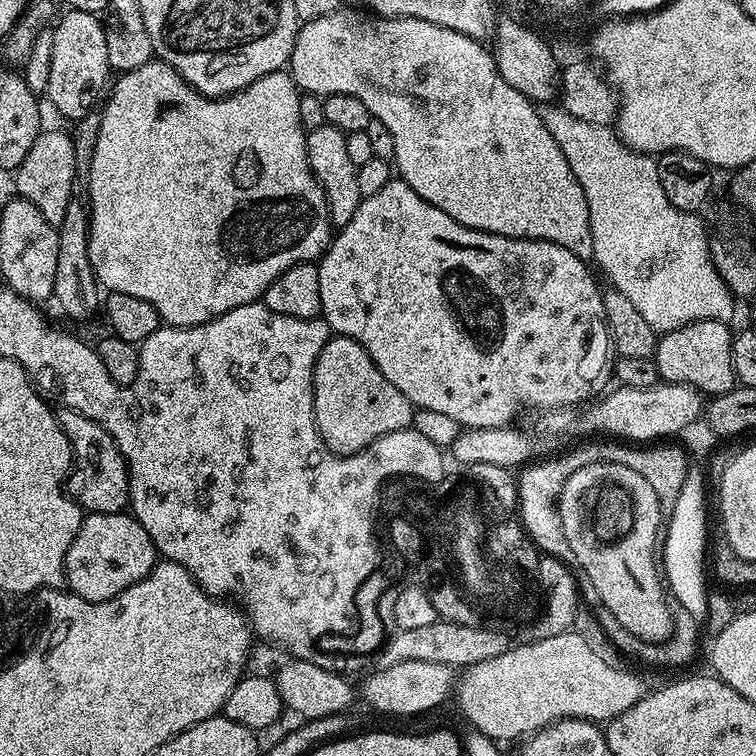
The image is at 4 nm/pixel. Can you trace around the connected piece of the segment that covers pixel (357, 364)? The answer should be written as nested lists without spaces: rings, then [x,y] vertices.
[[[333,335],[322,346],[312,375],[314,418],[326,447],[335,456],[353,456],[368,448],[378,438],[412,427],[414,405],[398,386],[390,386],[374,366],[370,354],[345,336]]]

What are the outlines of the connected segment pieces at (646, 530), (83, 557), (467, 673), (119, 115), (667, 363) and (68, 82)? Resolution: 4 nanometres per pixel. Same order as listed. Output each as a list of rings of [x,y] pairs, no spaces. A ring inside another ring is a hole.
[[[596,464],[596,468],[584,468],[584,472],[576,472],[576,476],[568,480],[560,512],[564,512],[564,533],[575,567],[590,574],[590,582],[594,582],[594,590],[598,590],[598,598],[602,598],[606,610],[610,610],[610,614],[614,614],[614,618],[618,618],[618,622],[622,622],[622,626],[640,640],[648,640],[652,644],[667,640],[672,635],[672,610],[669,601],[664,601],[666,588],[658,571],[662,509],[654,486],[650,486],[642,474],[626,466]]]
[[[127,511],[115,512],[114,514],[89,512],[81,519],[78,534],[74,538],[74,542],[70,542],[70,550],[64,559],[66,588],[67,591],[83,600],[106,602],[110,598],[122,594],[122,590],[126,590],[142,578],[146,578],[146,574],[150,574],[150,570],[157,562],[158,553],[154,542],[150,538],[150,534],[146,534],[142,522],[138,522],[135,516]]]
[[[573,630],[554,634],[554,638],[529,639],[528,644],[510,646],[498,658],[478,662],[463,669],[454,684],[454,700],[460,703],[471,727],[491,740],[516,740],[527,738],[534,732],[553,724],[555,720],[590,720],[607,722],[630,710],[646,694],[646,687],[632,672],[623,666],[602,662]]]
[[[159,58],[146,62],[146,66],[138,66],[138,70],[123,73],[117,80],[120,81],[111,85],[101,111],[101,129],[98,130],[93,164],[90,166],[86,197],[86,204],[90,209],[90,266],[97,281],[108,292],[131,294],[134,298],[142,298],[142,302],[150,302],[150,306],[158,310],[165,325],[193,328],[238,306],[257,303],[270,286],[270,282],[274,282],[278,274],[290,270],[290,266],[319,261],[334,235],[334,225],[328,219],[328,207],[322,186],[310,170],[306,154],[308,138],[298,118],[298,102],[302,93],[296,87],[291,71],[271,72],[258,78],[250,86],[219,98],[204,96],[196,88],[191,88],[169,64]]]
[[[695,320],[678,330],[663,333],[657,339],[654,357],[661,381],[669,384],[689,384],[697,392],[707,394],[709,397],[720,396],[723,392],[728,392],[731,388],[737,387],[734,362],[732,361],[734,332],[728,327],[729,325],[723,320]]]
[[[68,10],[65,13],[60,21],[55,21],[56,28],[54,27],[52,32],[54,50],[50,54],[50,78],[46,100],[49,100],[69,122],[75,122],[101,103],[110,84],[110,69],[106,58],[106,34],[101,17],[91,12]]]

